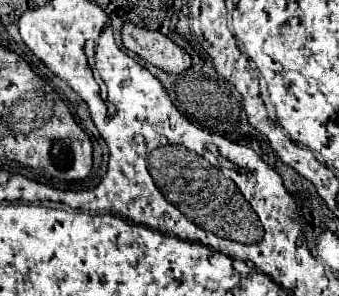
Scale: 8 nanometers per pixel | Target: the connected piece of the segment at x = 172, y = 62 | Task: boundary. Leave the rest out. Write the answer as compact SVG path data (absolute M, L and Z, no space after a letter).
M127 23L123 27L123 45L137 53L145 63L151 63L167 73L185 73L191 69L191 55L175 45L169 37L159 31L149 31Z

